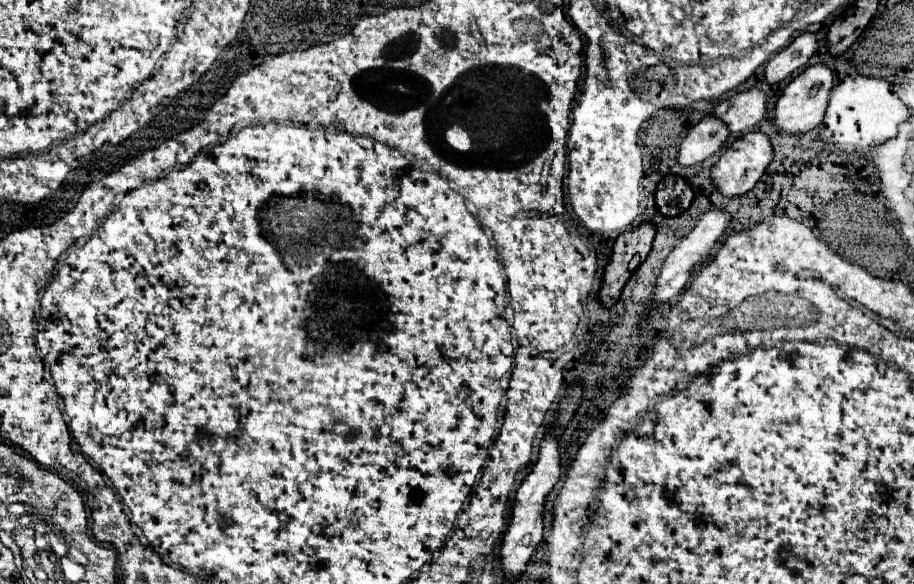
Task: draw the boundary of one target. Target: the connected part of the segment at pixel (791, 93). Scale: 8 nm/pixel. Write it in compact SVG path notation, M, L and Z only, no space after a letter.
M824 62L812 64L802 74L798 74L786 86L784 94L776 102L774 116L776 116L776 122L778 122L778 130L788 132L788 134L798 134L798 132L804 134L804 132L812 130L816 124L820 124L822 118L824 118L824 110L826 110L826 104L828 104L828 94L830 94L832 84L834 84L832 68Z

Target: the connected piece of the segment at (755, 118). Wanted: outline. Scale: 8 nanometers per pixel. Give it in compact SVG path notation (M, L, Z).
M754 86L750 90L738 92L726 100L722 100L716 108L714 114L718 114L720 120L724 120L734 136L746 132L748 128L756 126L764 114L766 114L766 100L768 94Z

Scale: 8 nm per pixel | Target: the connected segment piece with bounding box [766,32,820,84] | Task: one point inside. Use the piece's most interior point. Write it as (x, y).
(786, 62)

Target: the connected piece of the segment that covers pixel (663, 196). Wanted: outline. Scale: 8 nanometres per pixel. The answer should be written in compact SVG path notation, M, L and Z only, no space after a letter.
M668 174L656 188L656 206L664 216L678 216L694 200L694 190L690 182L682 176Z

